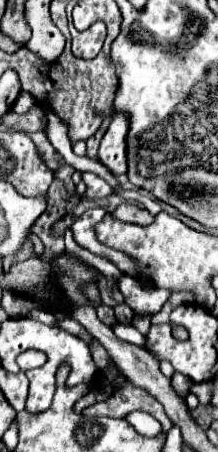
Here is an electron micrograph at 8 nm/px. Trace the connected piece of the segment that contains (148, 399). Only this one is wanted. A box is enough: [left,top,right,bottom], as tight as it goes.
[82,383,172,431]

